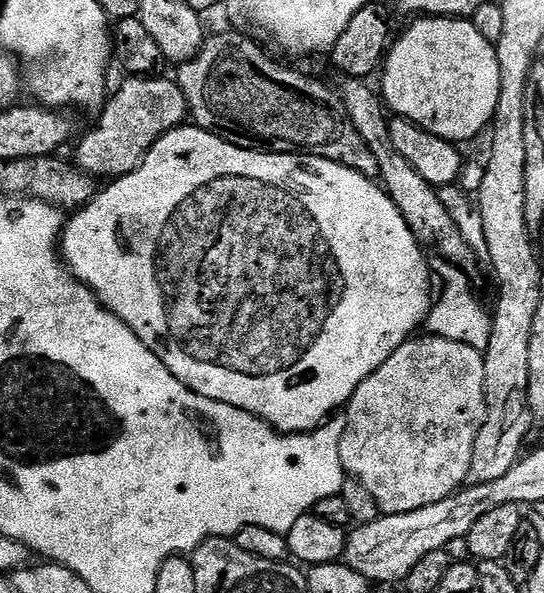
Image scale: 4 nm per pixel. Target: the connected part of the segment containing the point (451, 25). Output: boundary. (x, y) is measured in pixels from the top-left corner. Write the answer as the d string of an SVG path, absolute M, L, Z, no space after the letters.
M429 16L413 19L411 23L400 37L397 35L391 41L382 65L378 88L387 111L441 136L443 140L474 139L483 128L485 131L491 125L498 106L500 75L495 43L485 38L468 18Z

